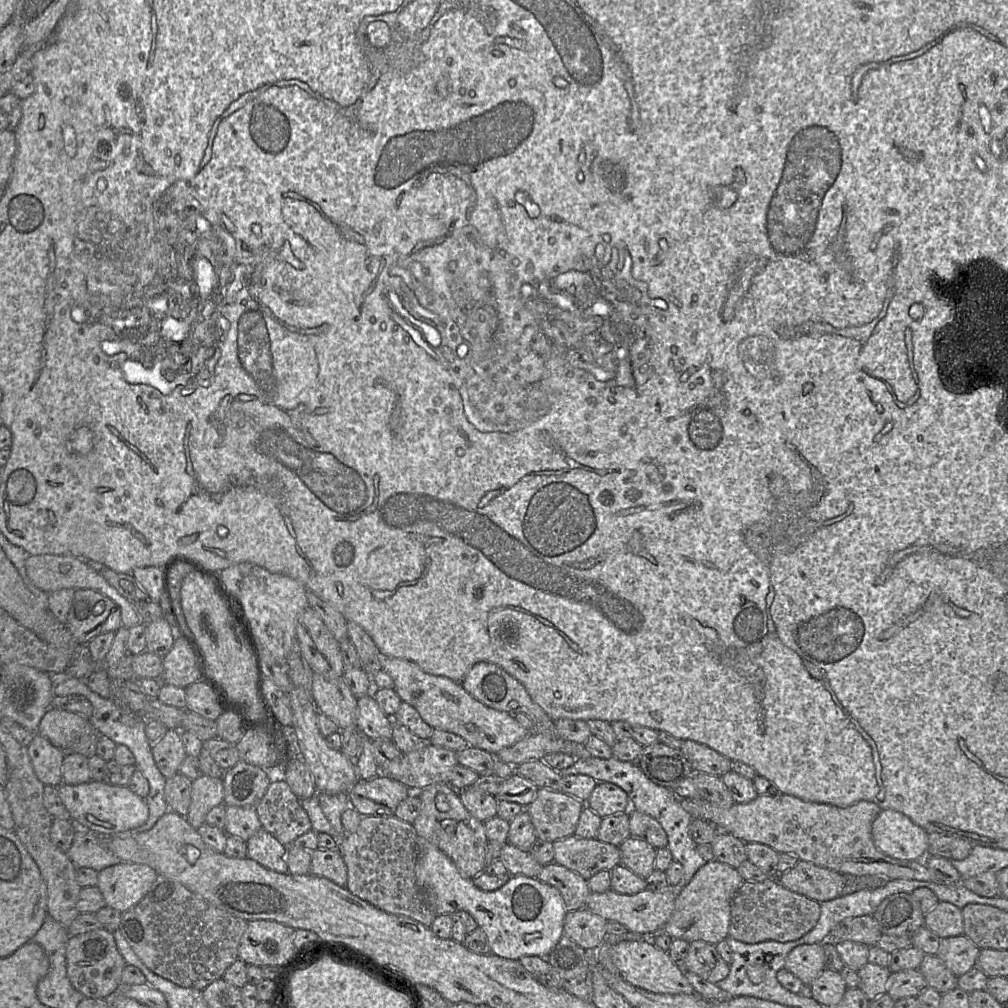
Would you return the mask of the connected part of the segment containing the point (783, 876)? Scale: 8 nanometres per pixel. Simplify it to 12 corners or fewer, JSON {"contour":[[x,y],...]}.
{"contour":[[803,860],[777,876],[819,903],[841,896],[845,875]]}

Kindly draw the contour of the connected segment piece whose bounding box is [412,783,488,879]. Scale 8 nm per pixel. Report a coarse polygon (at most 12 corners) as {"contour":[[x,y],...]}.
{"contour":[[448,783],[418,790],[412,825],[463,876],[482,873],[484,822]]}

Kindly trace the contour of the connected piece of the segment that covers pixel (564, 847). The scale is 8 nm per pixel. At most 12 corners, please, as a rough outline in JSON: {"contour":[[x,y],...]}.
{"contour":[[575,834],[553,842],[554,863],[585,880],[620,862],[619,846]]}

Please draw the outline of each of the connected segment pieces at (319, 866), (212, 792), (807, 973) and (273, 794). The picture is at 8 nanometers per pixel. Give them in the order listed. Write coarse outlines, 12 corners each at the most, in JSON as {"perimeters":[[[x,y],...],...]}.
{"perimeters":[[[338,849],[314,850],[310,874],[346,887]],[[202,774],[192,783],[186,818],[198,829],[224,804],[223,779]],[[803,944],[784,969],[809,986],[825,969],[822,944]],[[272,779],[254,808],[285,846],[312,829],[300,799]]]}

